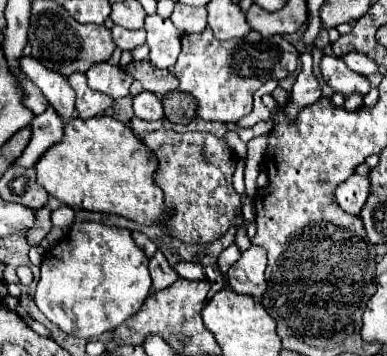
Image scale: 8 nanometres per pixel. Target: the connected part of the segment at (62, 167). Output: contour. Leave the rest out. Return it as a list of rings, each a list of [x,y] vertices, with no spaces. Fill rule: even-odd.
[[[108,116],[70,120],[62,142],[52,146],[36,164],[38,184],[62,204],[124,216],[146,226],[160,224],[168,214],[164,192],[154,182],[156,170],[156,154],[126,124]]]

